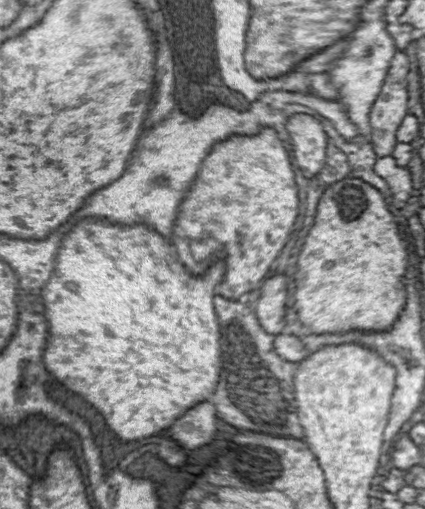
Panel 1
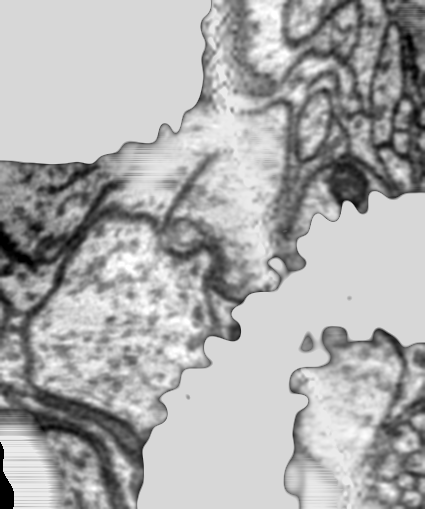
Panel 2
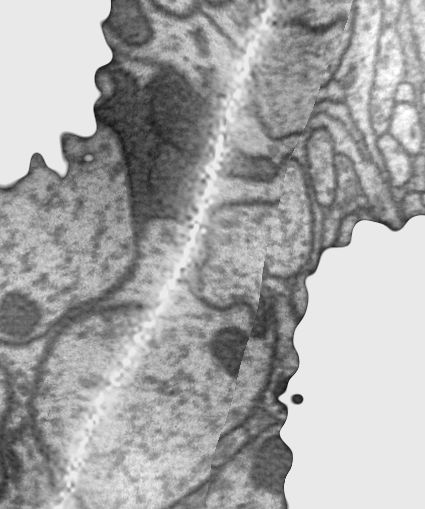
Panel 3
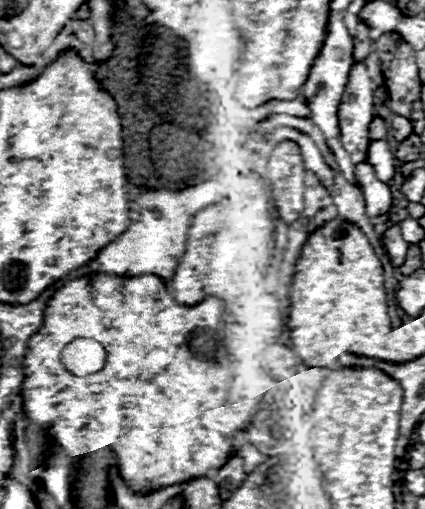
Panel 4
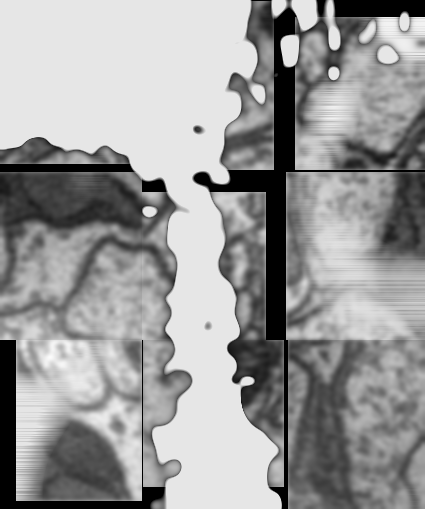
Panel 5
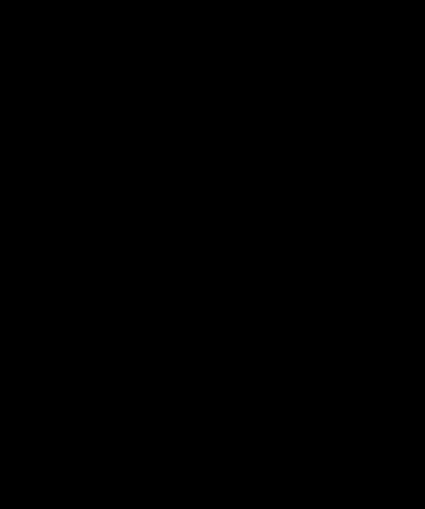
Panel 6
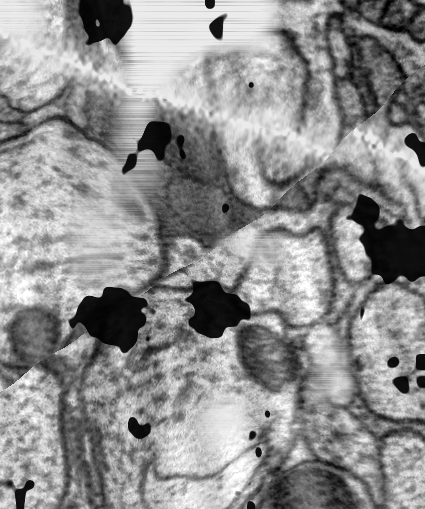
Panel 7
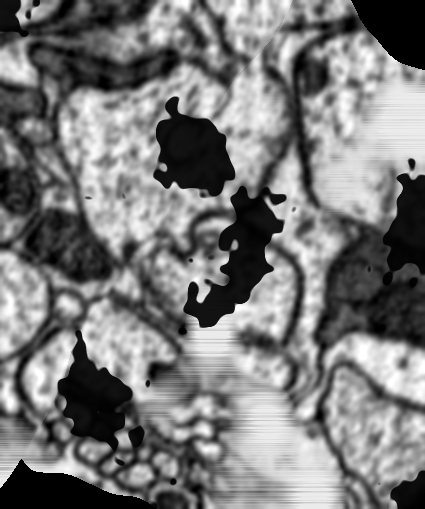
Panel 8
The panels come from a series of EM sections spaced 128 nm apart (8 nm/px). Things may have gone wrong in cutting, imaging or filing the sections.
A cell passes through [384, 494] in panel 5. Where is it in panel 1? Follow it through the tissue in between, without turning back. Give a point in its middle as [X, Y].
[144, 339]

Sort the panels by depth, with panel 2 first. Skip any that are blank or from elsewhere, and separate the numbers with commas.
2, 1, 8, 4, 3, 7, 5

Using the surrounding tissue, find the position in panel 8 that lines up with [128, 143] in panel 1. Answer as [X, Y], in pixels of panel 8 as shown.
[358, 215]

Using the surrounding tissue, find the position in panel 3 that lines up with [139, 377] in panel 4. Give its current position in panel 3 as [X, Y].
[160, 370]

